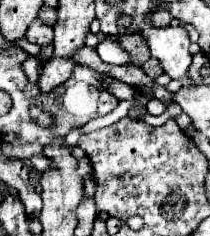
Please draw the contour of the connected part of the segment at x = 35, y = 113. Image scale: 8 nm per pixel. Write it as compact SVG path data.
M31 106L29 114L31 114L31 120L35 120L35 124L41 126L41 128L49 128L49 126L55 124L55 118L49 112L45 112L45 110L37 108L37 106Z

